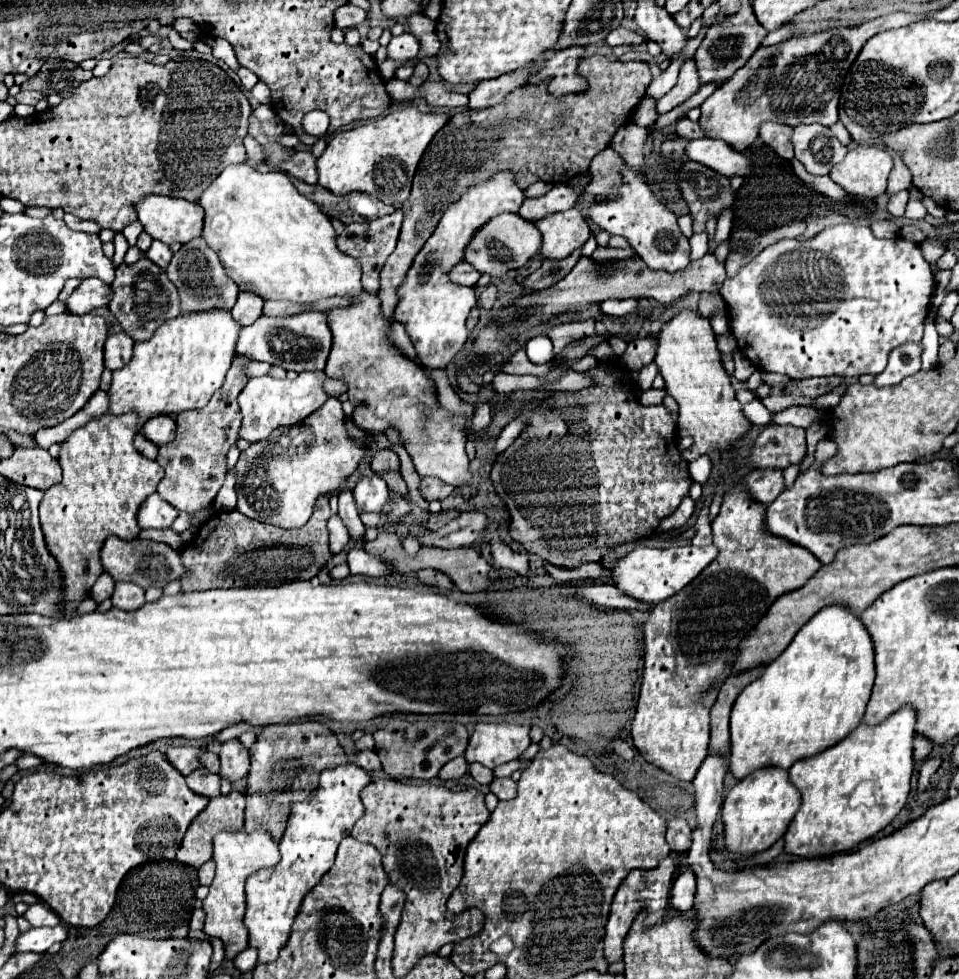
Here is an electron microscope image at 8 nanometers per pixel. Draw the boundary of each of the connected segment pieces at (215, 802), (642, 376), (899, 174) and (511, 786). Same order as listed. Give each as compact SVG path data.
M232 791L228 795L220 795L216 799L210 799L208 807L194 819L190 829L186 831L186 837L176 853L176 859L190 865L190 867L202 867L208 859L212 859L212 839L220 831L242 831L244 827L244 803L246 797L238 791Z
M654 361L648 363L648 365L644 365L644 367L638 371L638 385L640 385L640 389L642 389L642 391L650 389L656 375L658 375L658 367L654 365Z
M886 149L886 151L890 151L890 153L892 153L894 163L896 163L896 183L888 183L888 189L886 189L886 193L888 193L888 195L894 195L894 193L898 193L898 191L908 189L908 187L912 185L912 179L910 179L910 171L904 167L904 163L902 163L900 155L898 155L898 153L894 153L892 149Z
M506 777L506 779L496 779L490 783L490 791L500 799L500 801L506 801L506 799L514 799L516 797L516 783Z

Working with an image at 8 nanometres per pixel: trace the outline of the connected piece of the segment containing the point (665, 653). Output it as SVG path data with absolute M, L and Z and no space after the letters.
M730 487L724 495L718 517L712 523L714 545L720 549L718 557L696 577L696 581L670 599L658 603L650 611L648 621L642 625L646 643L644 681L632 721L632 739L638 753L648 763L680 781L692 781L708 755L710 709L722 681L730 673L732 665L728 659L736 655L740 641L756 627L780 595L796 591L822 567L822 563L808 549L782 541L780 537L770 537L770 533L762 529L762 519L766 519L766 505L754 505L742 489Z

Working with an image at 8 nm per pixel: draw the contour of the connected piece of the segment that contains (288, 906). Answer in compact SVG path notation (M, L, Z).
M346 763L336 769L322 771L318 789L314 789L306 801L292 805L286 833L278 845L282 855L280 863L254 873L246 883L244 925L250 935L248 945L258 951L258 963L270 963L278 959L280 949L290 937L292 923L306 893L322 879L322 875L330 871L338 843L350 835L350 829L362 817L364 805L360 801L360 791L366 783L370 783L370 773L362 767Z

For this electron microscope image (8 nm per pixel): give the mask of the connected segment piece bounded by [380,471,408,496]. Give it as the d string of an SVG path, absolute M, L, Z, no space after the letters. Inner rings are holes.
M387 471L386 473L382 473L382 475L380 476L386 481L388 486L390 485L390 488L393 491L403 496L408 495L408 488L401 473L394 471Z

